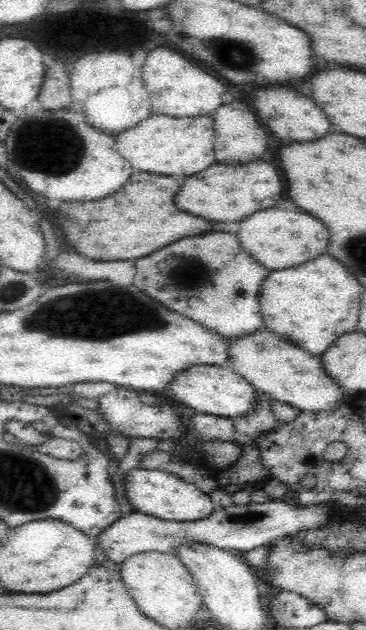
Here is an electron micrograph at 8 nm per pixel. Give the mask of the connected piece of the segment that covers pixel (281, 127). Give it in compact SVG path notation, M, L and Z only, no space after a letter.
M266 86L264 88L249 89L252 93L252 105L250 105L259 117L262 125L270 127L270 131L278 139L290 139L290 141L314 141L330 133L332 125L330 118L324 110L310 97L298 93L294 87Z

